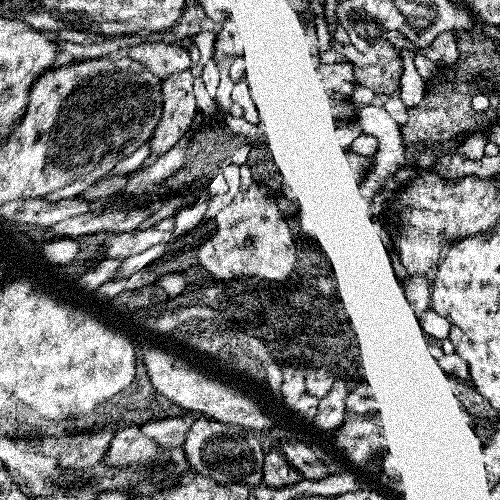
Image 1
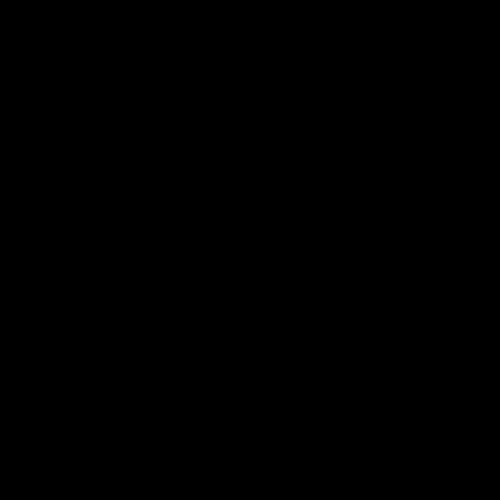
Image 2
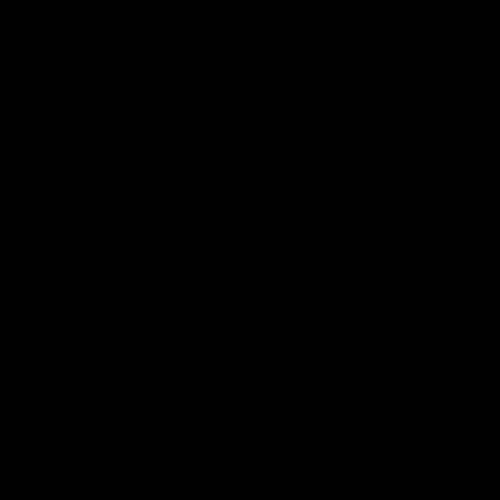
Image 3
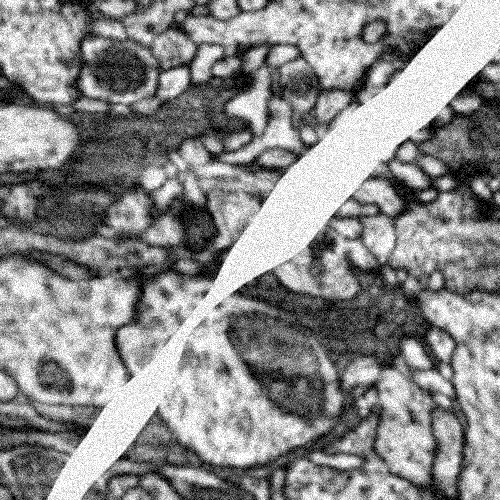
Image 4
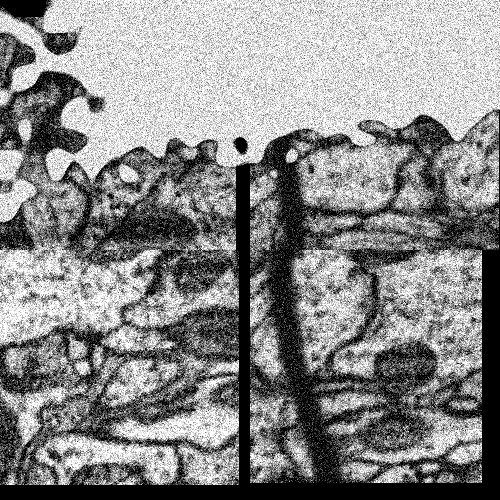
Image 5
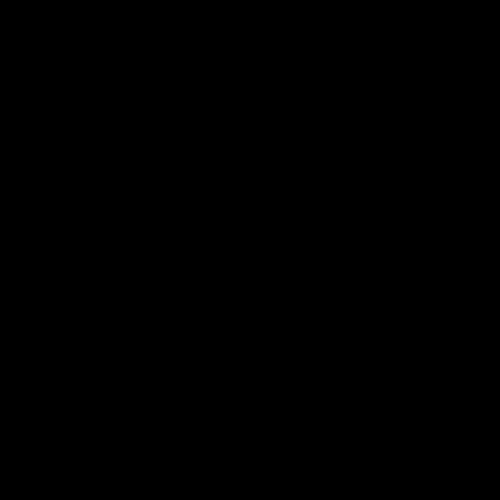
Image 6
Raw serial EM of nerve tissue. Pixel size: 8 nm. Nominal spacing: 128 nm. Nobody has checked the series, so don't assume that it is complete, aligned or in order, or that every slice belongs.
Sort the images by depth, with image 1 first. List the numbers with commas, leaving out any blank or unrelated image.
1, 4, 5

